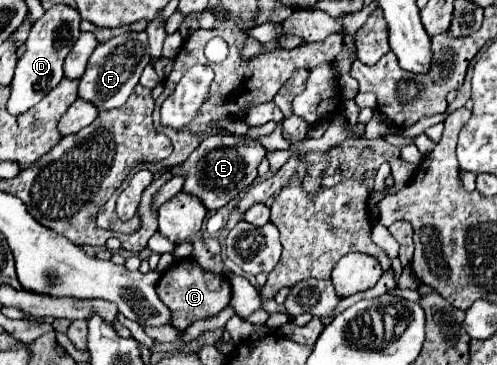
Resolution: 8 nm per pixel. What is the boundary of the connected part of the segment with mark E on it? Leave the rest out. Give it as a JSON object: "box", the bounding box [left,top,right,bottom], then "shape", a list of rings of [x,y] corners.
{"box":[172,135,266,211],"shape":[[[212,135],[202,141],[186,163],[172,167],[172,175],[182,175],[186,179],[184,191],[202,199],[208,211],[216,211],[232,201],[240,191],[252,185],[256,179],[256,167],[266,157],[266,149],[250,137],[232,137],[232,135]]]}

